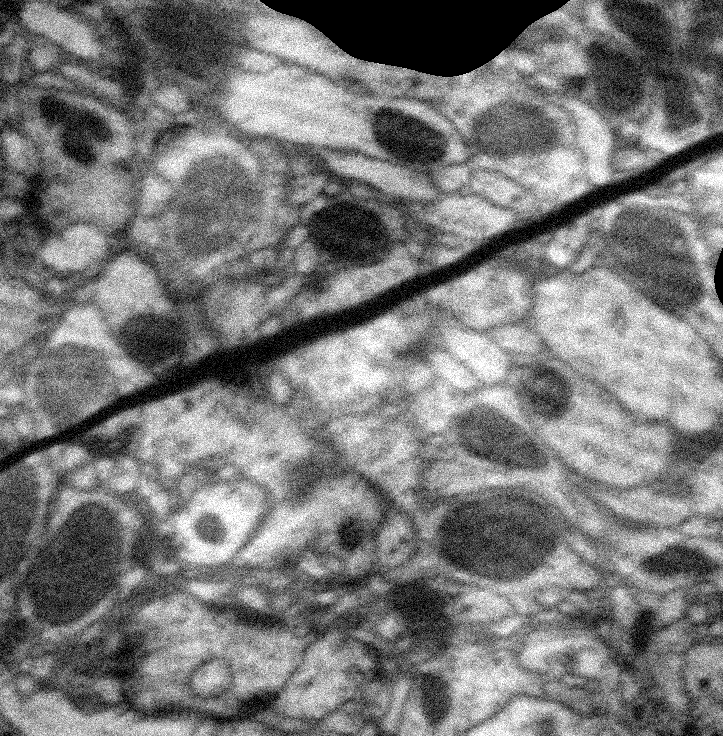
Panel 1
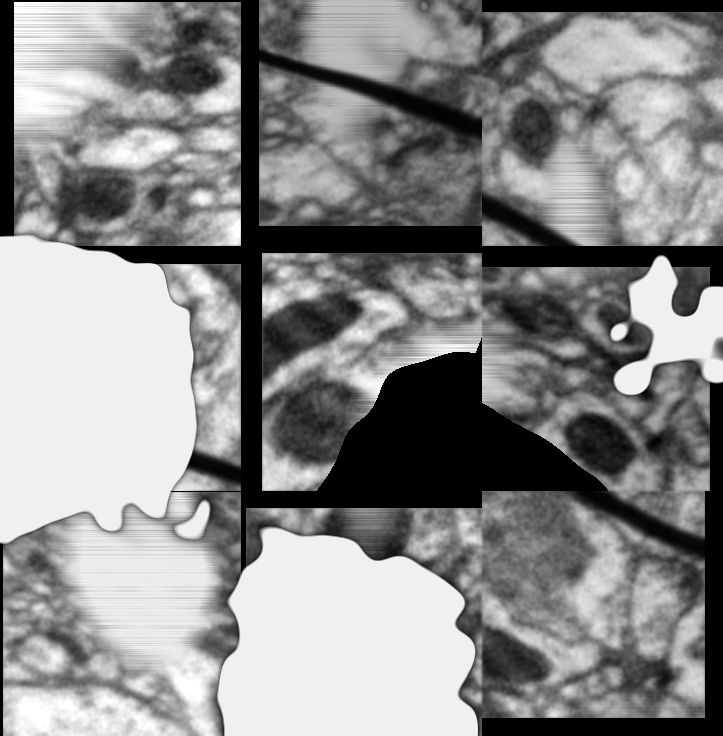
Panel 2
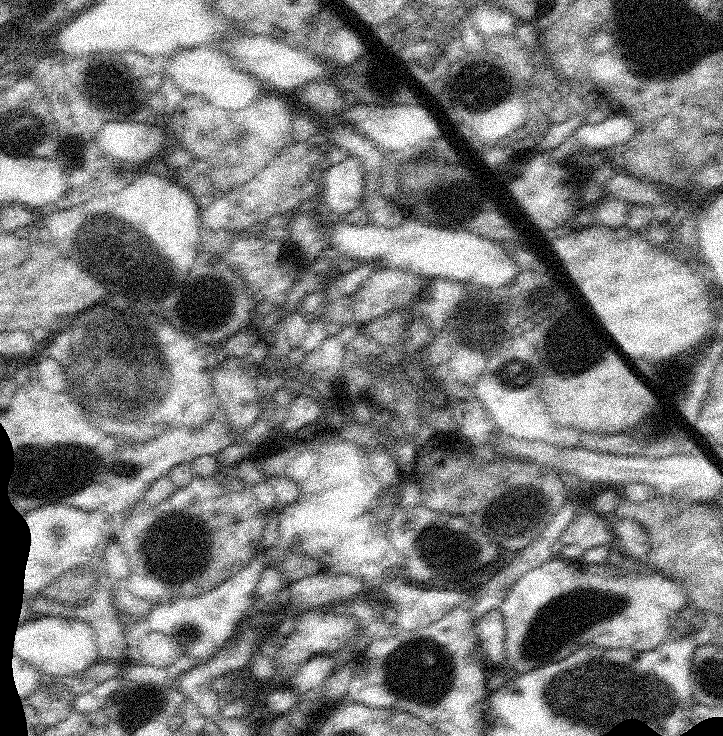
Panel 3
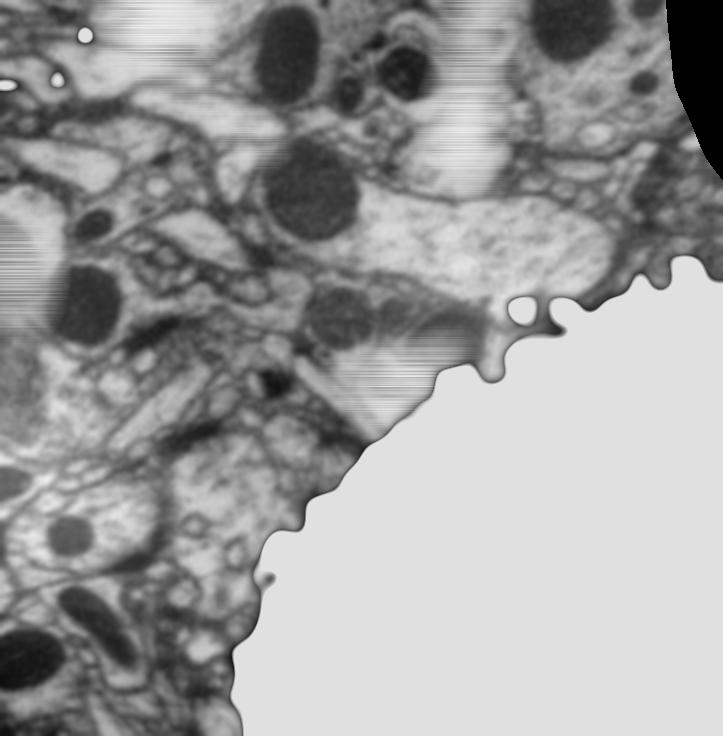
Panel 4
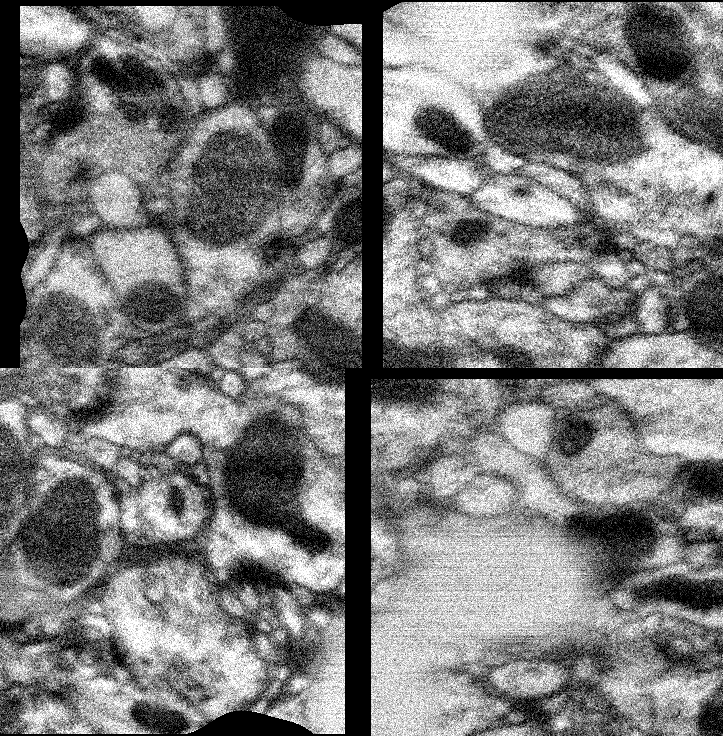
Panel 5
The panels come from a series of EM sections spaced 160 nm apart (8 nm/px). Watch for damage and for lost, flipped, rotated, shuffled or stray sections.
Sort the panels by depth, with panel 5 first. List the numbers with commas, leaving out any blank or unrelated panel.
5, 1, 2, 3, 4

